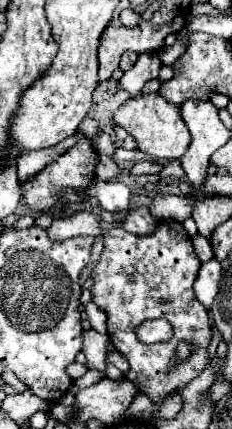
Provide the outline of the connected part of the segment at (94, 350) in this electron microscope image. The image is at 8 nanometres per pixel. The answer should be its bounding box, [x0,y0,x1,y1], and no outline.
[83,330,107,370]

